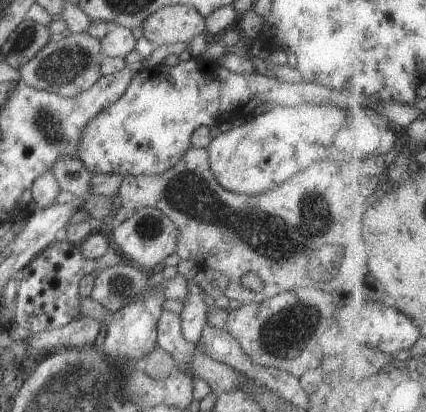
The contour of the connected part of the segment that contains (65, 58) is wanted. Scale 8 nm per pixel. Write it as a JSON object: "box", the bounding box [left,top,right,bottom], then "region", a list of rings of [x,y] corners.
{"box":[19,31,106,96],"region":[[[76,31],[67,38],[58,36],[48,42],[32,59],[19,70],[21,79],[27,86],[52,92],[61,96],[75,96],[92,87],[101,77],[100,64],[106,58],[101,40],[86,32]]]}

